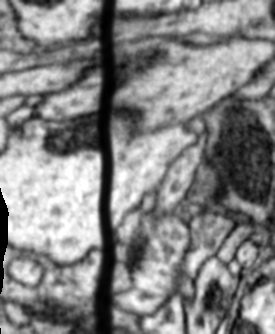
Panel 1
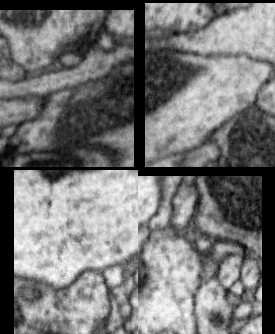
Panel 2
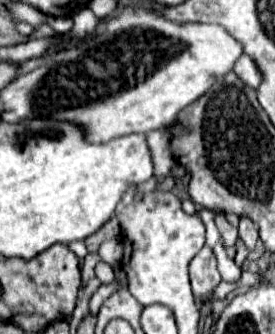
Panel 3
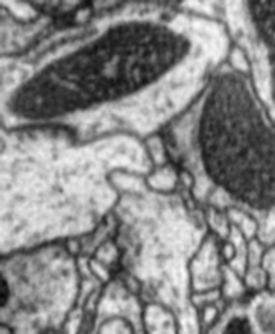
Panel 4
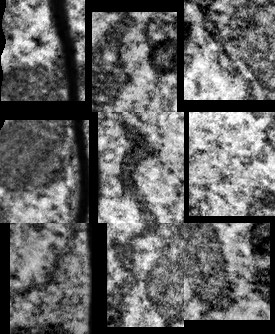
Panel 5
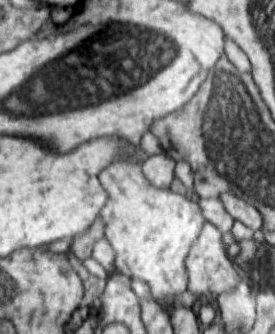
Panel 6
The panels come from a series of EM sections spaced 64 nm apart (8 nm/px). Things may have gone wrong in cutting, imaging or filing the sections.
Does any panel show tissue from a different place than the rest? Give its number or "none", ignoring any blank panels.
5

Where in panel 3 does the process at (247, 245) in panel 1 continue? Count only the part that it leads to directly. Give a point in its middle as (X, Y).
(249, 232)

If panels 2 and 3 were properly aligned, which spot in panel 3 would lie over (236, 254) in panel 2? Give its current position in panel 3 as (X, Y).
(232, 224)

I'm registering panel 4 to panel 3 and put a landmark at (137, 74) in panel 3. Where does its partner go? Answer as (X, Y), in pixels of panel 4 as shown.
(139, 74)

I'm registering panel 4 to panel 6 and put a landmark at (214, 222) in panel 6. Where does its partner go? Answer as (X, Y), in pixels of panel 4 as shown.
(213, 224)

